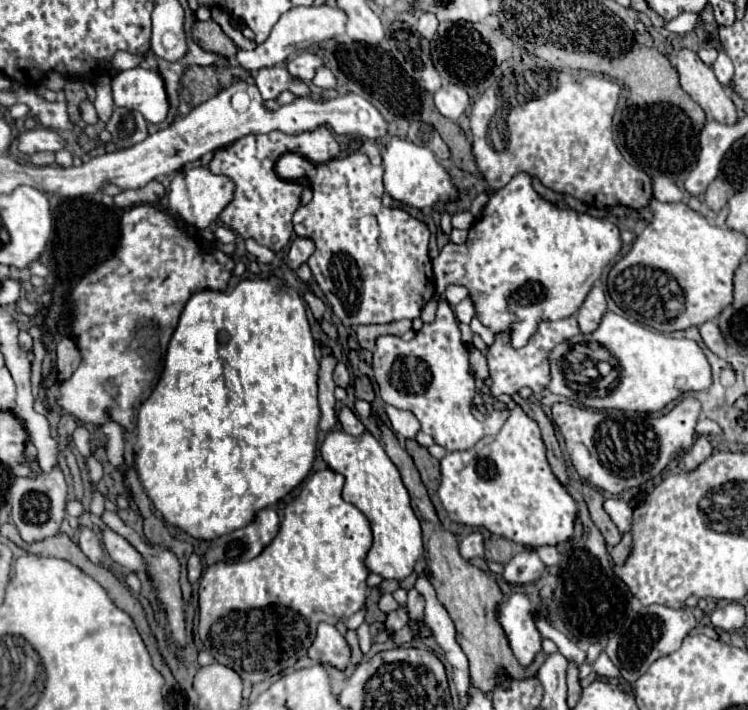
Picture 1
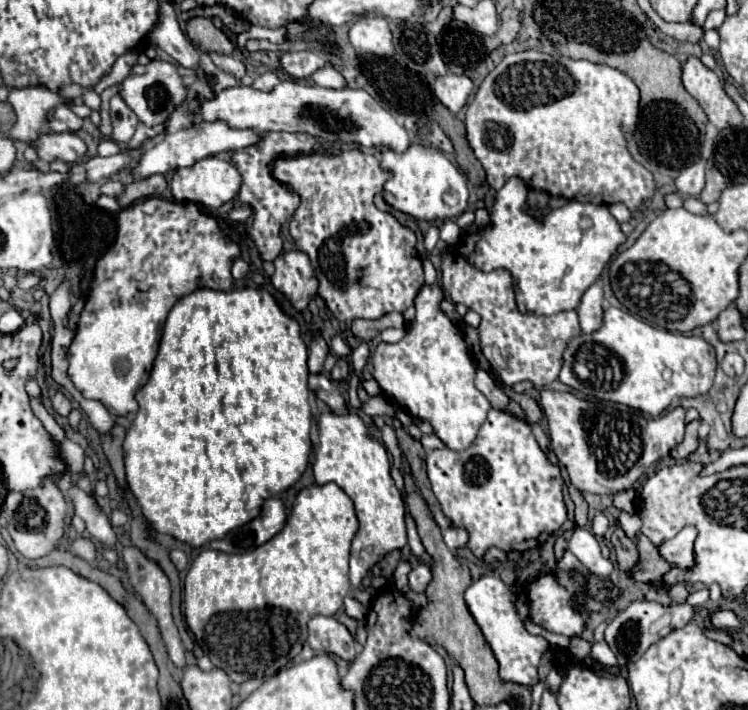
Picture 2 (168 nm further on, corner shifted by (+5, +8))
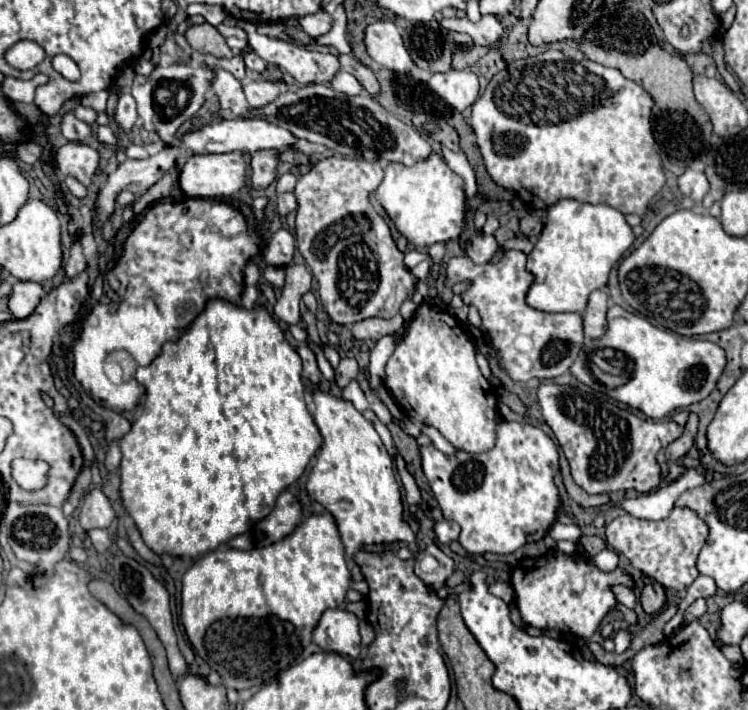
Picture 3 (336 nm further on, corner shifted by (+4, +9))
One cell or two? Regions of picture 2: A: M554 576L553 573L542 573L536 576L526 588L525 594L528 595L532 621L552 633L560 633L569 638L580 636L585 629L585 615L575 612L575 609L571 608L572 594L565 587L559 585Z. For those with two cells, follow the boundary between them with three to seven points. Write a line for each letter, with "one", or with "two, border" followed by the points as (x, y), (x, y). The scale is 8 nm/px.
A: one

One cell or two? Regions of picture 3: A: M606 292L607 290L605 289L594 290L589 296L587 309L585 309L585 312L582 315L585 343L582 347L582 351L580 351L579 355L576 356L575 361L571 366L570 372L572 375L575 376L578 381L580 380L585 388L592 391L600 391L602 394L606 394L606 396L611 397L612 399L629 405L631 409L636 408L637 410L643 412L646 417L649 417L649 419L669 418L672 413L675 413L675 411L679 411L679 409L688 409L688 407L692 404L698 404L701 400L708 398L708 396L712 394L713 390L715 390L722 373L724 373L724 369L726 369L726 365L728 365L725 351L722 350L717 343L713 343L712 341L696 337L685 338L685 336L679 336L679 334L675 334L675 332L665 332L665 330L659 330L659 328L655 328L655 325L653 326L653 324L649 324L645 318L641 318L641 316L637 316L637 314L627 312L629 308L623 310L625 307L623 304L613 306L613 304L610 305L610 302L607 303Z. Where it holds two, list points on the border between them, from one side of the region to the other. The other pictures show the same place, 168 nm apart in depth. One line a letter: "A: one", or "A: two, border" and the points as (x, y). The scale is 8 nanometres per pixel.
A: two, border (610, 305), (605, 314), (607, 326), (602, 336), (596, 339), (590, 338), (585, 340)

